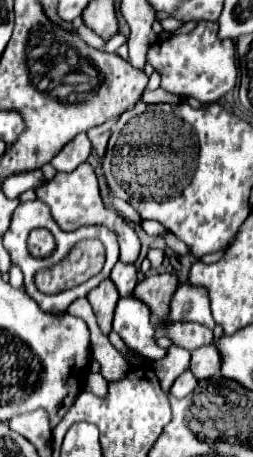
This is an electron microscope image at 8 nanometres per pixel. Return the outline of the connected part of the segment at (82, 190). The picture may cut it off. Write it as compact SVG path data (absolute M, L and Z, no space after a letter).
M84 162L80 164L74 172L58 172L54 180L42 184L40 188L36 188L36 194L42 202L46 202L52 210L54 220L58 222L58 226L62 230L76 230L80 226L90 226L90 224L100 224L100 226L108 226L110 230L114 230L118 234L118 242L120 242L120 262L124 264L134 264L140 256L140 238L136 236L134 228L116 212L116 210L108 210L100 198L100 188L98 188L98 178L94 174L94 168Z

